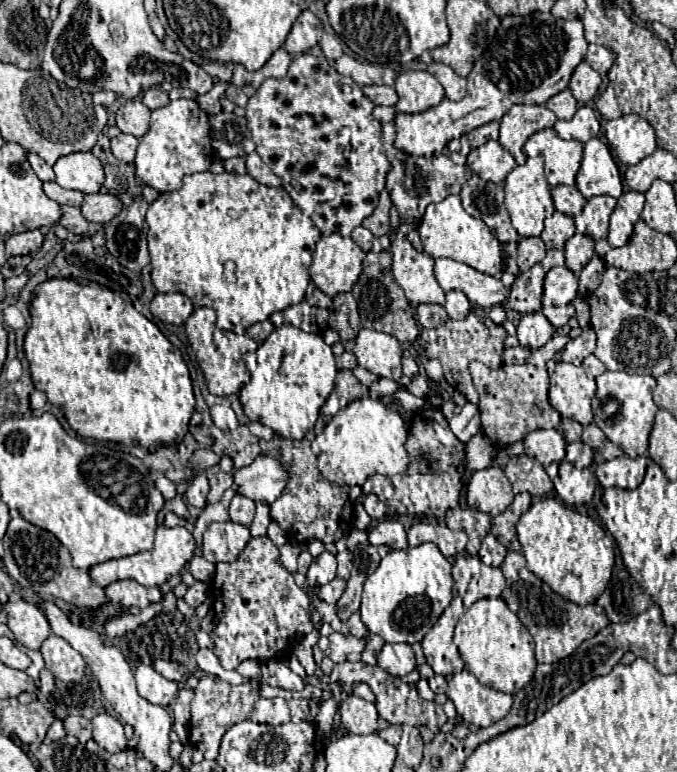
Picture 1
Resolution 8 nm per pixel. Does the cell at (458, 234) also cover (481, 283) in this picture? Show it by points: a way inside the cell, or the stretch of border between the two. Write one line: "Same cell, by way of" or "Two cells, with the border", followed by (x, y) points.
Two cells, with the border (435, 259), (451, 258), (451, 260), (467, 264), (467, 266), (483, 272), (483, 274), (494, 276)

